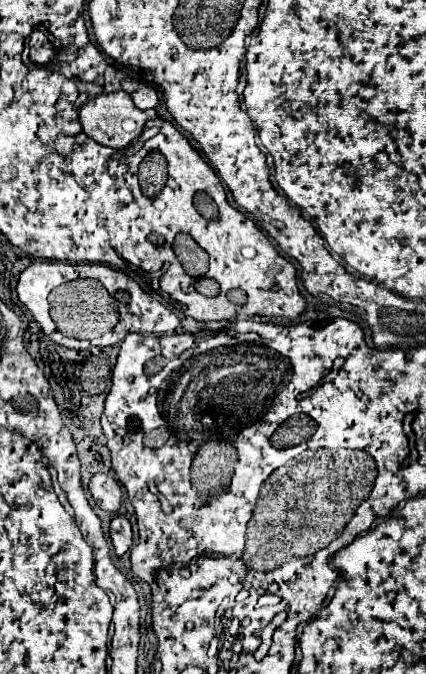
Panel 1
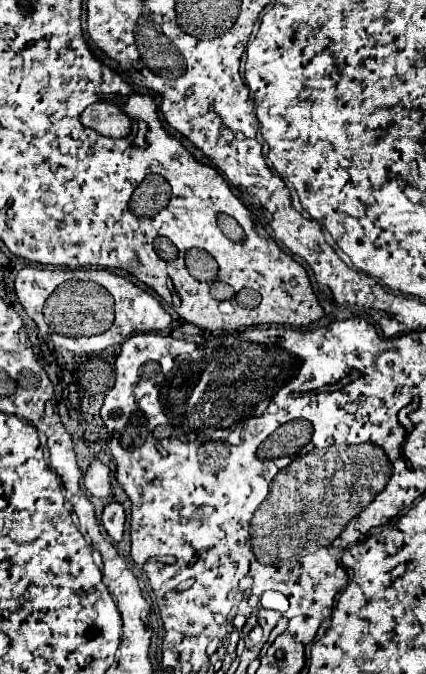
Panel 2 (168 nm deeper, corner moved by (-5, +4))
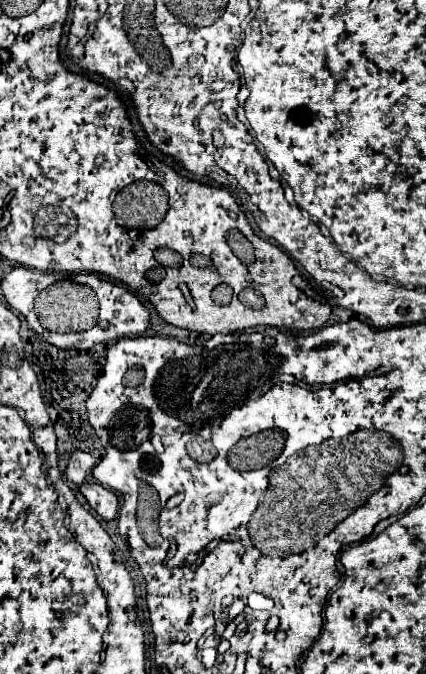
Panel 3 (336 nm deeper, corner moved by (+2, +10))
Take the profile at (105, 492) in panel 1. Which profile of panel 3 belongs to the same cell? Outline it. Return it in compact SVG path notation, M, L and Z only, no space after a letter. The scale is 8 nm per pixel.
M73 451L69 455L69 463L67 463L67 469L65 469L65 477L69 481L73 481L75 485L81 485L87 477L87 473L95 467L95 457L85 453L85 451Z

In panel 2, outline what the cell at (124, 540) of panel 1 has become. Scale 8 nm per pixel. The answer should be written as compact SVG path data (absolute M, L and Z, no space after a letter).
M110 503L104 507L102 513L102 525L106 529L106 533L114 539L114 541L122 541L122 533L124 533L124 509L120 503Z

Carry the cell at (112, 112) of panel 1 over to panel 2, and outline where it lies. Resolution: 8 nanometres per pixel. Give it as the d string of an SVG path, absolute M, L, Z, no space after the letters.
M96 101L84 109L80 121L104 137L128 137L132 133L132 119L120 105L110 101Z

